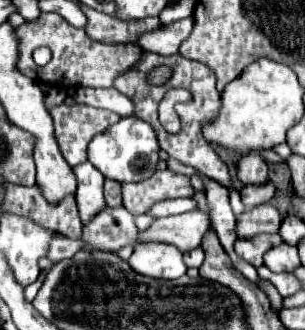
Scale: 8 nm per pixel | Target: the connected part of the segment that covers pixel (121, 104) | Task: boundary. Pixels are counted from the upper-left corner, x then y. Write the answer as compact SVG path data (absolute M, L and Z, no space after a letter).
M78 89L72 93L76 103L84 103L84 105L90 105L90 107L100 107L100 109L108 109L108 111L114 111L118 113L120 117L128 117L128 115L134 115L134 103L118 93L116 89Z

